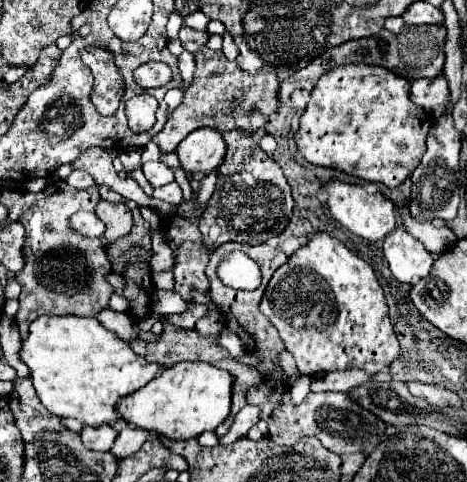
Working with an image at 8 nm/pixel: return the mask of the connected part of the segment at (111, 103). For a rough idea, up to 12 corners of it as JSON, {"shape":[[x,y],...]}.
{"shape":[[85,48],[93,72],[93,104],[111,116],[123,94],[121,74],[107,50]]}

